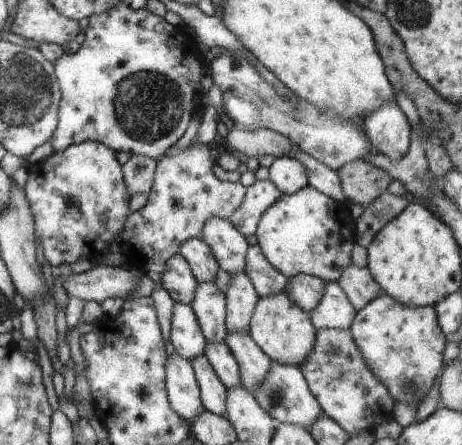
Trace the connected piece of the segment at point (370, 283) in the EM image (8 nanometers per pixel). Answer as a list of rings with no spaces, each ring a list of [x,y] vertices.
[[[353,264],[343,271],[343,275],[337,280],[337,285],[345,291],[356,312],[382,293],[377,281],[371,277],[369,268],[356,267]]]

